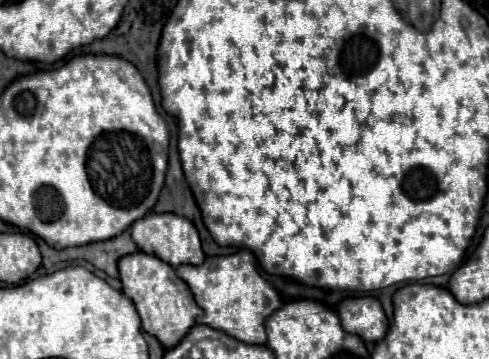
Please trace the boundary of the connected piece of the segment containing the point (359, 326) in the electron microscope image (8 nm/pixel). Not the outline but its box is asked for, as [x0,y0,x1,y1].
[337,297,387,341]

